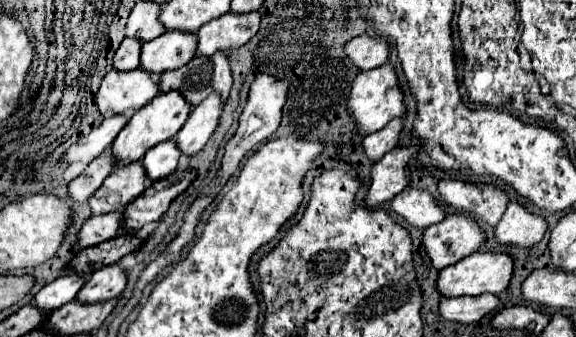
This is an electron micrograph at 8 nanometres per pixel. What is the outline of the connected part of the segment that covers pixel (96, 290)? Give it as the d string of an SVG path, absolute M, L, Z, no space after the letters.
M104 266L88 276L76 300L80 304L98 304L114 300L126 288L126 274L118 266Z

